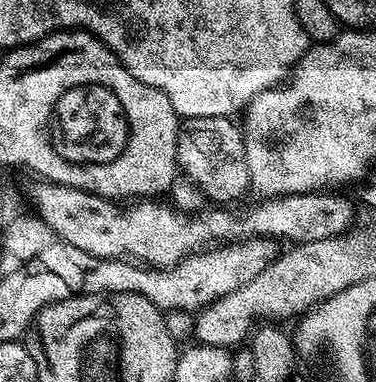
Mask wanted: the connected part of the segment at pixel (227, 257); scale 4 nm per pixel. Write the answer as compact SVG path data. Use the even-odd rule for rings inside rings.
M253 237L245 241L227 243L194 253L182 263L162 271L148 271L123 259L103 259L98 262L99 273L87 273L83 277L89 293L140 293L164 310L191 309L198 311L219 297L237 291L249 279L257 279L261 271L277 256L276 242L270 237Z

